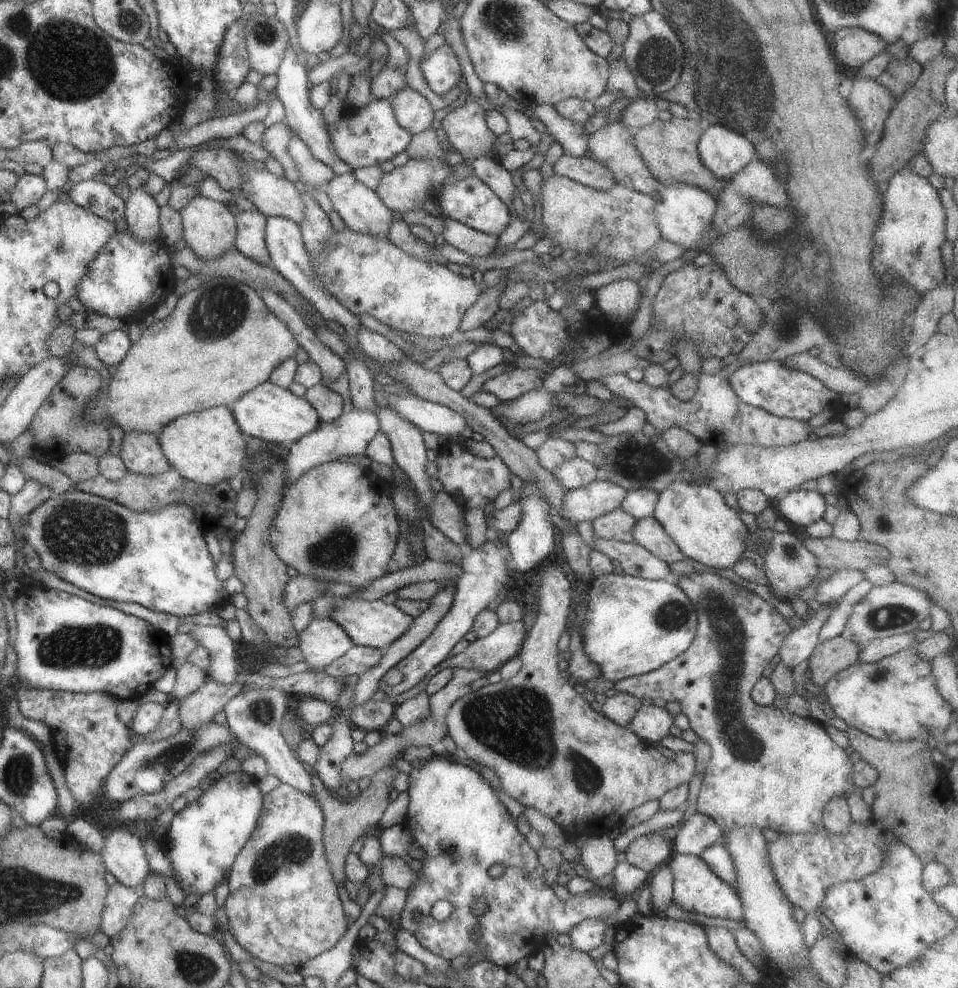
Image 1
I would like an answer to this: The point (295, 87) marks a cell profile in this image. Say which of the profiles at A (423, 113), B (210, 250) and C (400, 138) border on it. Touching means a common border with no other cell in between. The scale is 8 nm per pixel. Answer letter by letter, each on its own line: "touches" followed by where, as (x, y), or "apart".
A: apart
B: apart
C: touches (332, 148)

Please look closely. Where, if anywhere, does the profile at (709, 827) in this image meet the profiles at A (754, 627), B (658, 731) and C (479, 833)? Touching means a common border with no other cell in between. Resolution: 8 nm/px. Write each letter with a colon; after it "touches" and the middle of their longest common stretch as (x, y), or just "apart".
A: touches (710, 818)
B: apart
C: apart

